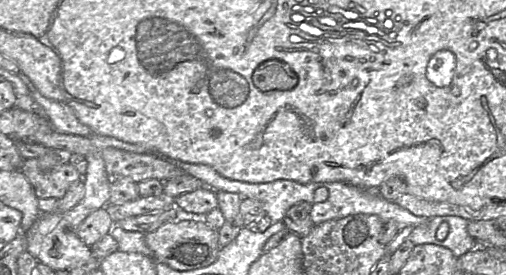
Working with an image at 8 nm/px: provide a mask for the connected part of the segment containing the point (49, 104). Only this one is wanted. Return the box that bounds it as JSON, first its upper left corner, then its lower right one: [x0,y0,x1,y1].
[18,71,91,137]

